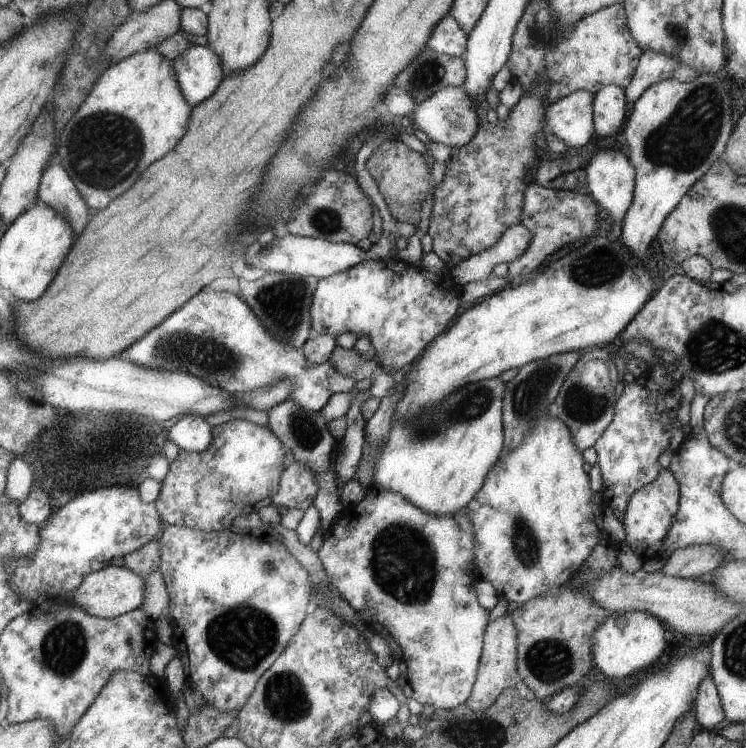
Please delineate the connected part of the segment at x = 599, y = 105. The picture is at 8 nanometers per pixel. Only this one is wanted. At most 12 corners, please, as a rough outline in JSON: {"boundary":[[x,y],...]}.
{"boundary":[[603,86],[595,94],[600,137],[624,130],[630,113],[625,90]]}

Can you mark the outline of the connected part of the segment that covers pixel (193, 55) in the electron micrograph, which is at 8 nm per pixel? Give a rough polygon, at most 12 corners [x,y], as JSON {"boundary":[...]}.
{"boundary":[[208,45],[173,59],[179,87],[196,108],[226,77]]}

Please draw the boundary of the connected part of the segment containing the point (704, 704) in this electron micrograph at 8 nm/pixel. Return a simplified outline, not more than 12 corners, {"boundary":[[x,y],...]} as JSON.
{"boundary":[[711,675],[692,704],[701,730],[726,726],[721,698]]}

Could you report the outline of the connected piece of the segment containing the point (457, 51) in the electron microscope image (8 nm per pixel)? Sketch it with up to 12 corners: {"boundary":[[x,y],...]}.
{"boundary":[[451,16],[438,22],[428,40],[430,49],[463,56],[468,33]]}

